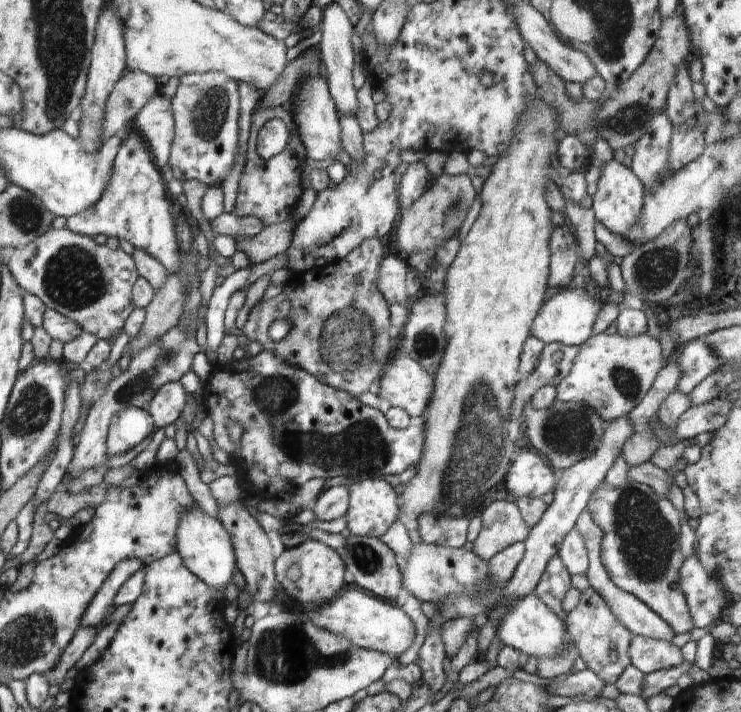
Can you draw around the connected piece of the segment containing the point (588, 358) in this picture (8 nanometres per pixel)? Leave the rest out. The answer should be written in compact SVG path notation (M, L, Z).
M608 331L602 334L590 335L572 363L570 372L557 384L558 400L574 402L593 408L594 412L606 423L621 416L626 416L646 396L658 372L664 368L661 344L658 339L644 333L626 338L618 333Z

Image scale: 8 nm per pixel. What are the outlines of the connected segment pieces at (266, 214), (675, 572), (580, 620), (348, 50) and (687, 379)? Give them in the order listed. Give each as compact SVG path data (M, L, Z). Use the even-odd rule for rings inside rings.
M284 107L278 108L260 108L254 111L251 118L249 130L249 139L247 140L246 160L239 180L237 190L237 198L234 207L236 216L255 216L258 220L262 220L263 228L268 226L276 226L281 221L288 221L293 218L293 213L297 208L302 191L306 186L306 149L300 140L298 127L293 111L287 111ZM277 118L286 123L290 138L288 138L288 146L264 160L257 153L256 140L260 128L268 122L268 119Z
M629 479L618 488L608 488L602 482L592 492L587 511L602 529L601 559L610 580L647 604L670 624L674 634L690 632L694 624L680 590L679 572L685 560L678 544L680 513L668 497L662 498L650 486Z
M592 587L581 592L578 606L566 616L566 630L577 648L579 661L584 664L584 668L597 674L605 684L615 684L624 668L630 665L628 648L633 634L612 614L604 598Z
M333 1L323 8L321 31L322 40L319 43L321 48L320 59L322 62L322 72L327 80L330 96L339 112L344 112L348 116L353 116L358 110L358 98L356 98L356 88L352 81L352 68L354 68L354 50L352 49L353 25L346 16L344 10Z
M703 339L692 340L676 352L675 359L680 366L680 380L676 392L688 396L698 384L708 378L724 363L715 350L708 346Z

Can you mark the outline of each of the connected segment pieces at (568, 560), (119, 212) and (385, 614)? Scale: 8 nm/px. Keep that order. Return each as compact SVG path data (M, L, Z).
M573 528L559 546L558 556L570 576L586 575L589 567L588 552L582 534Z
M131 130L124 137L114 158L110 180L100 200L90 210L82 210L67 218L65 226L76 234L90 238L104 234L124 239L135 249L146 250L152 258L156 258L168 275L174 274L180 270L180 248L176 238L175 218L172 217L170 204L166 200L166 184L143 136Z
M347 590L342 596L316 607L313 614L308 616L318 628L333 632L336 636L346 636L346 640L350 640L357 647L386 652L396 658L412 646L416 634L414 622L400 605L391 606L386 600L368 596L360 590Z

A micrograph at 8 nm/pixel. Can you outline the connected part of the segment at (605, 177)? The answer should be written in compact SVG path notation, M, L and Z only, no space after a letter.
M615 159L602 166L602 174L598 178L597 190L592 196L592 210L597 222L603 224L610 232L618 236L628 234L628 230L640 220L644 208L645 188L641 180L628 166Z

